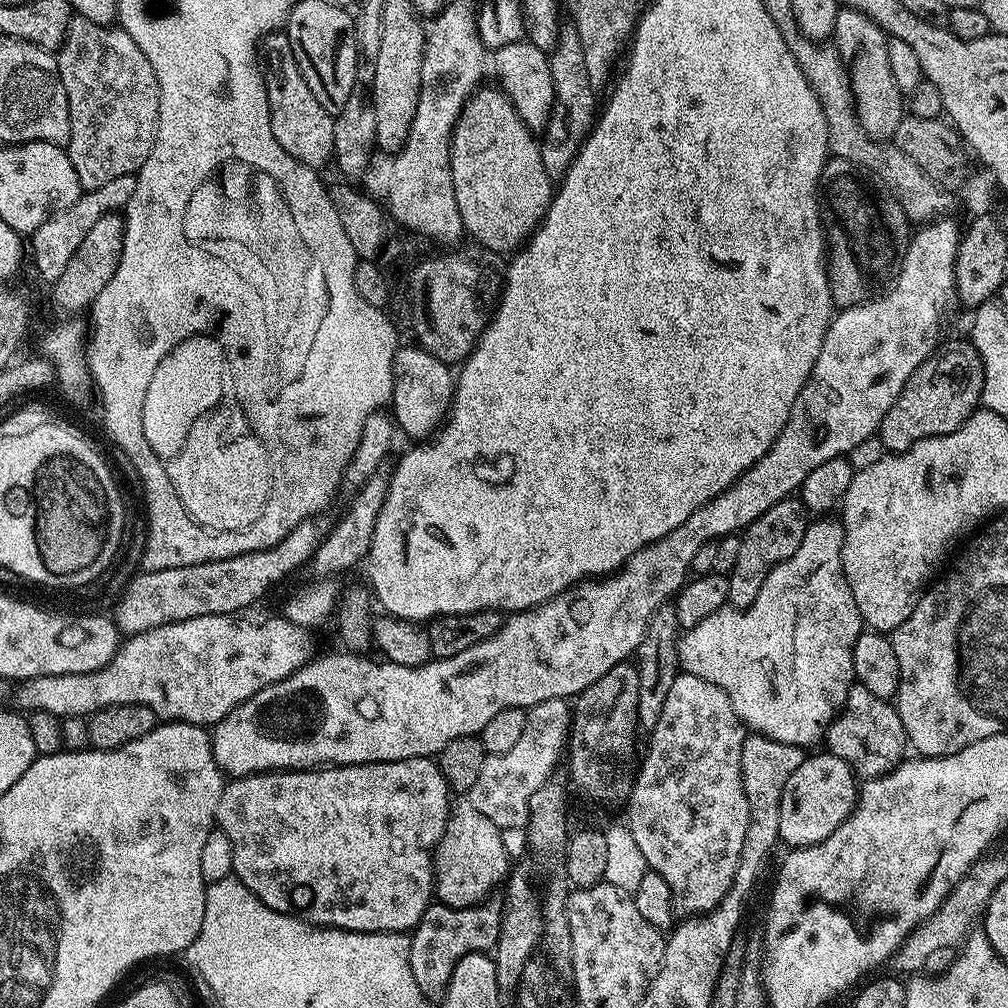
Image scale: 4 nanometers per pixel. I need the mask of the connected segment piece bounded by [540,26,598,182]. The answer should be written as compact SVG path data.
M561 27L558 42L548 56L548 65L550 66L554 96L552 113L548 124L542 130L540 153L542 154L542 166L546 166L546 174L553 182L556 182L568 171L578 150L584 145L589 132L592 131L598 100L596 104L597 93L590 86L590 80L586 74L586 58L582 50L582 42L578 38L575 28Z

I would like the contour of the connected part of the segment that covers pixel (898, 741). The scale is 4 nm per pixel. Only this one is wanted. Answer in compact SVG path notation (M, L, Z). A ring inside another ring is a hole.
M853 683L847 698L844 699L843 708L837 711L835 720L829 724L826 733L827 744L827 751L831 755L842 758L842 762L849 764L857 777L864 780L874 780L877 776L885 776L893 772L899 764L904 763L906 759L904 748L909 747L908 735L904 733L902 718L896 713L895 707L889 701L870 694L870 690L866 690L866 686L858 683Z

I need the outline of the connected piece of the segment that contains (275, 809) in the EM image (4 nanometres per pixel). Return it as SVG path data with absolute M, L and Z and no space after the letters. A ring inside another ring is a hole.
M419 756L409 760L387 760L377 764L342 764L321 766L303 770L262 772L254 776L232 778L224 785L224 793L218 802L215 823L219 831L230 838L234 846L232 871L263 904L279 912L299 914L303 919L329 928L341 928L347 932L402 932L411 933L428 905L434 900L433 849L444 834L450 816L450 789L442 778L439 763L435 759Z

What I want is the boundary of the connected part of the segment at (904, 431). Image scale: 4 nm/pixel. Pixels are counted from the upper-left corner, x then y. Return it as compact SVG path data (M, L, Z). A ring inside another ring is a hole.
M967 339L947 340L910 374L906 386L902 386L902 394L898 394L894 406L886 410L878 436L884 439L889 453L905 452L922 438L950 434L977 411L982 400L984 363Z

